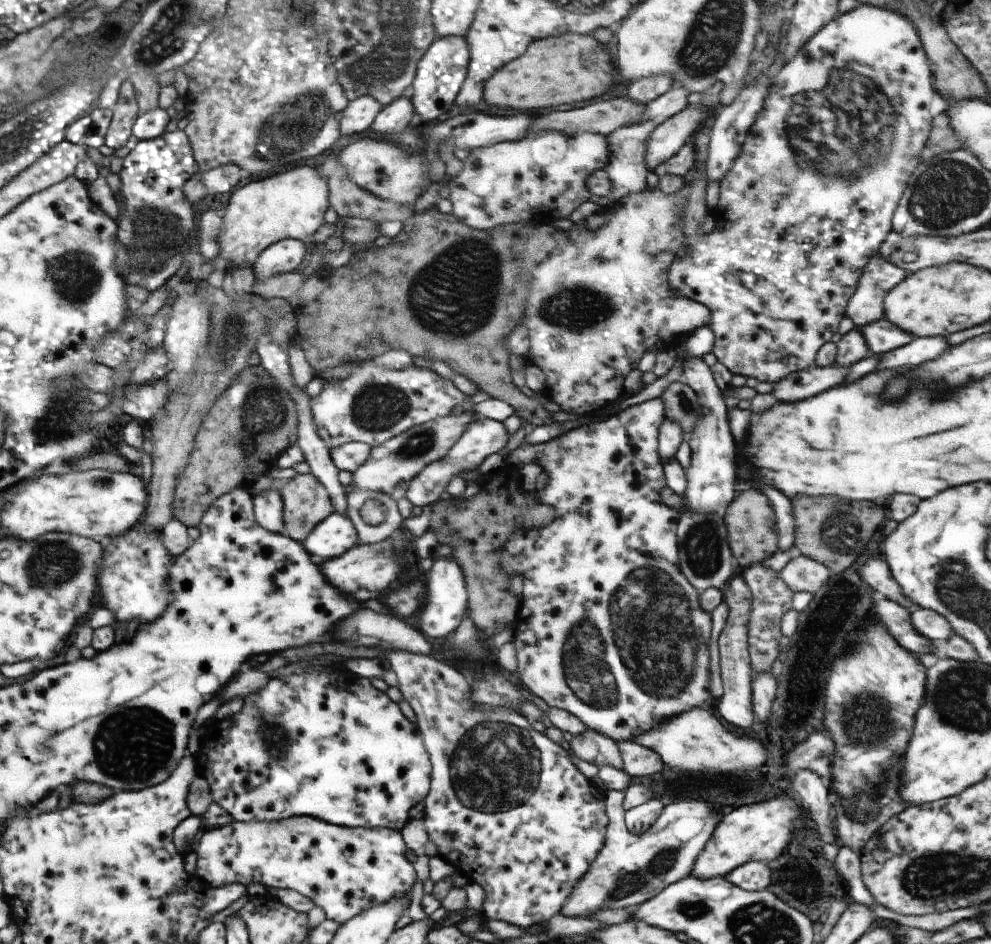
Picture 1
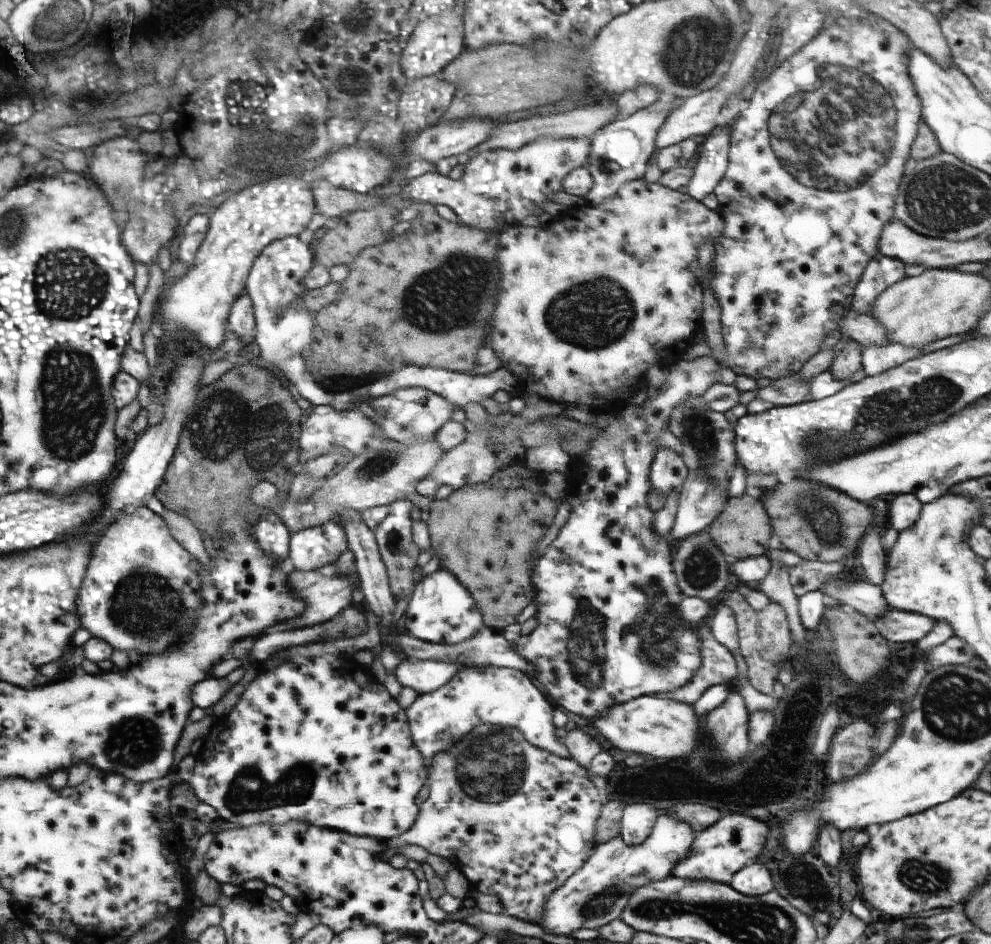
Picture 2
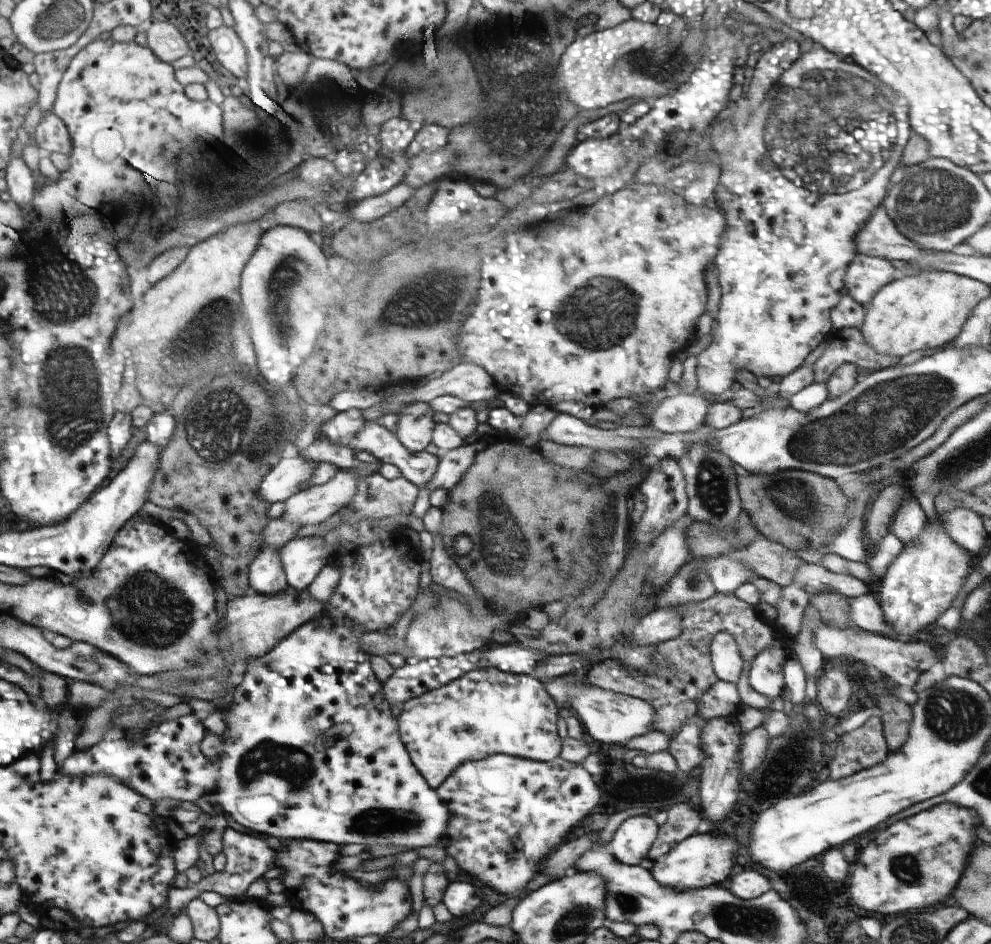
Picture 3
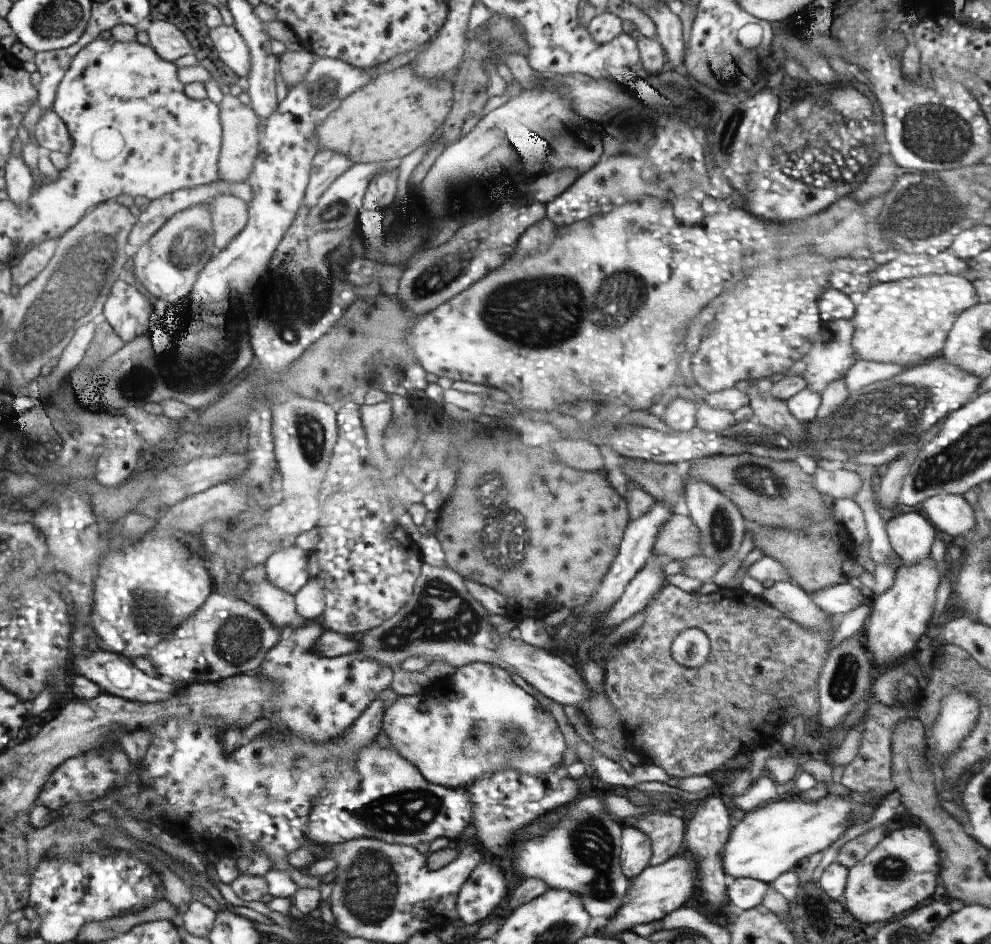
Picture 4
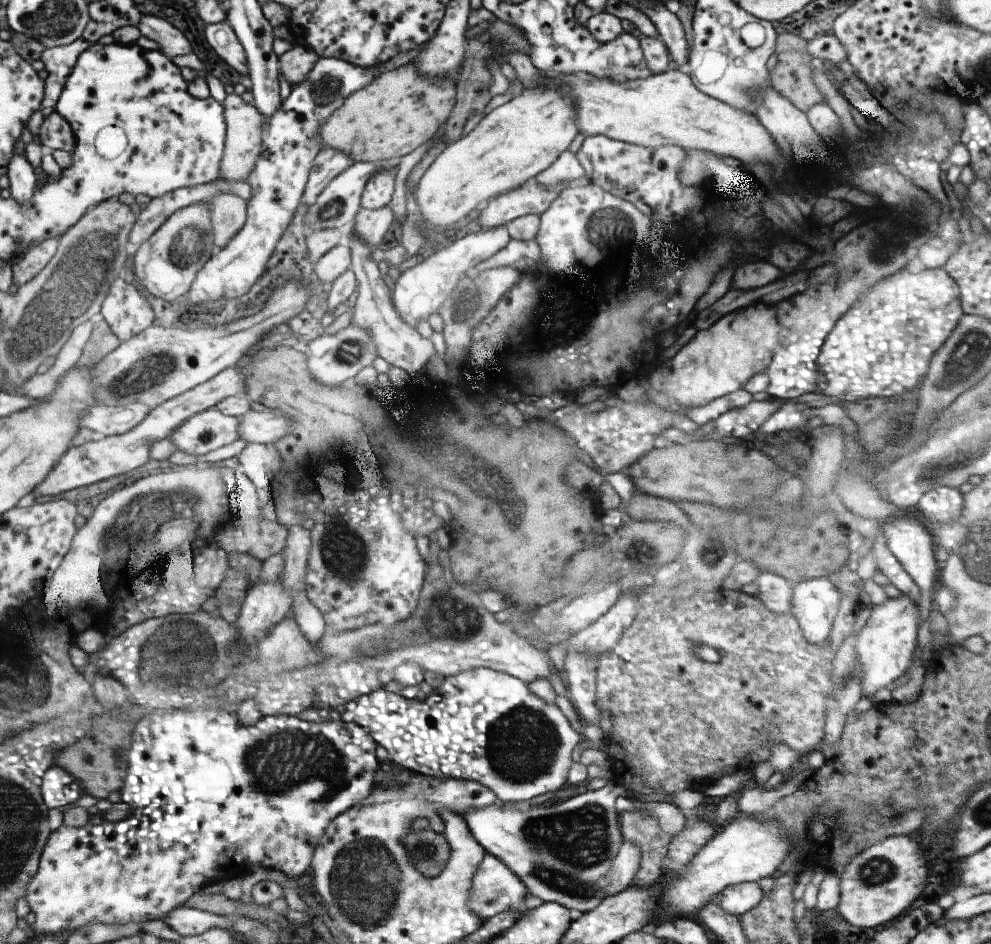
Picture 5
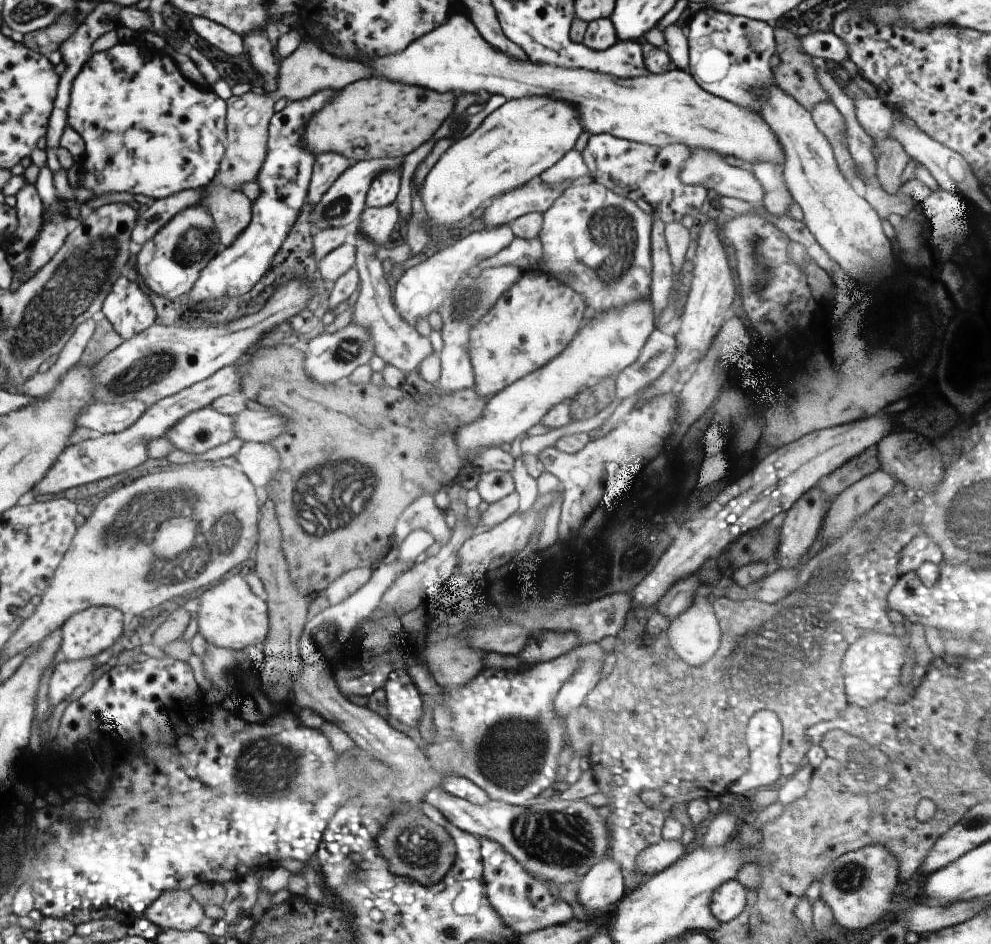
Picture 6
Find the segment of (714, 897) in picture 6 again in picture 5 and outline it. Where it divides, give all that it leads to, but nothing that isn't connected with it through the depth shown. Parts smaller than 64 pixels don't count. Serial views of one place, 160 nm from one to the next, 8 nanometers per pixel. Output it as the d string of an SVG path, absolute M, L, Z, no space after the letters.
M752 881L728 885L721 890L719 896L720 908L737 918L741 914L751 911L763 898L759 886Z

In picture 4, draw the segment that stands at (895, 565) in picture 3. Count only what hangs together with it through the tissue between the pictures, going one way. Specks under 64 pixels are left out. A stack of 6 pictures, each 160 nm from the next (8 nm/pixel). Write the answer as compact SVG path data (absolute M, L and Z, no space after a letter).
M925 556L925 560L917 564L900 564L899 570L894 574L893 586L872 599L867 622L861 628L860 635L869 658L873 658L876 664L891 664L901 656L914 653L916 642L921 635L927 633L926 627L933 613L935 592L941 576L947 578L950 568L951 564L947 559L939 563L931 556Z

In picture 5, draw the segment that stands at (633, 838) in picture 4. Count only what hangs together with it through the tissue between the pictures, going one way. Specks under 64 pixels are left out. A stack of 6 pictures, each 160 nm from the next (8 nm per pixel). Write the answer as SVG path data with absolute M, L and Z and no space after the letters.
M623 841L613 858L610 872L606 875L606 888L604 893L615 895L631 884L633 877L640 866L640 853L638 846L630 841Z

